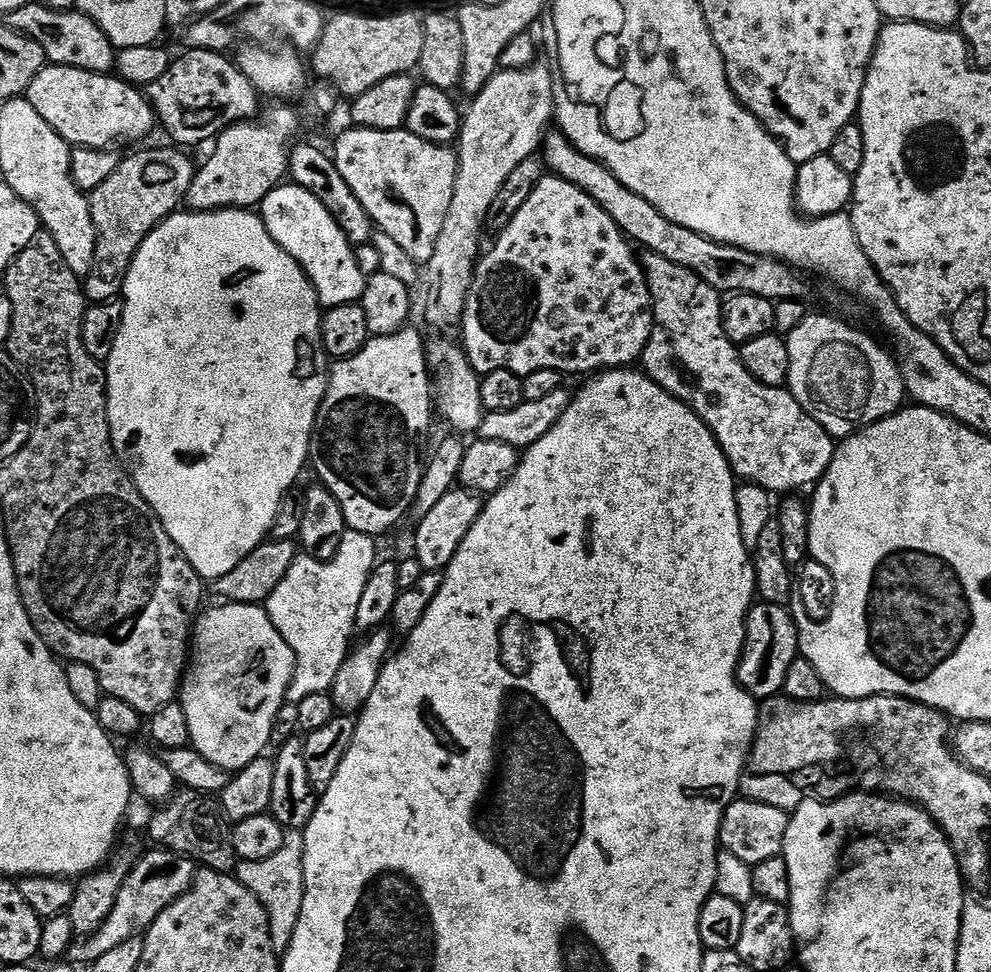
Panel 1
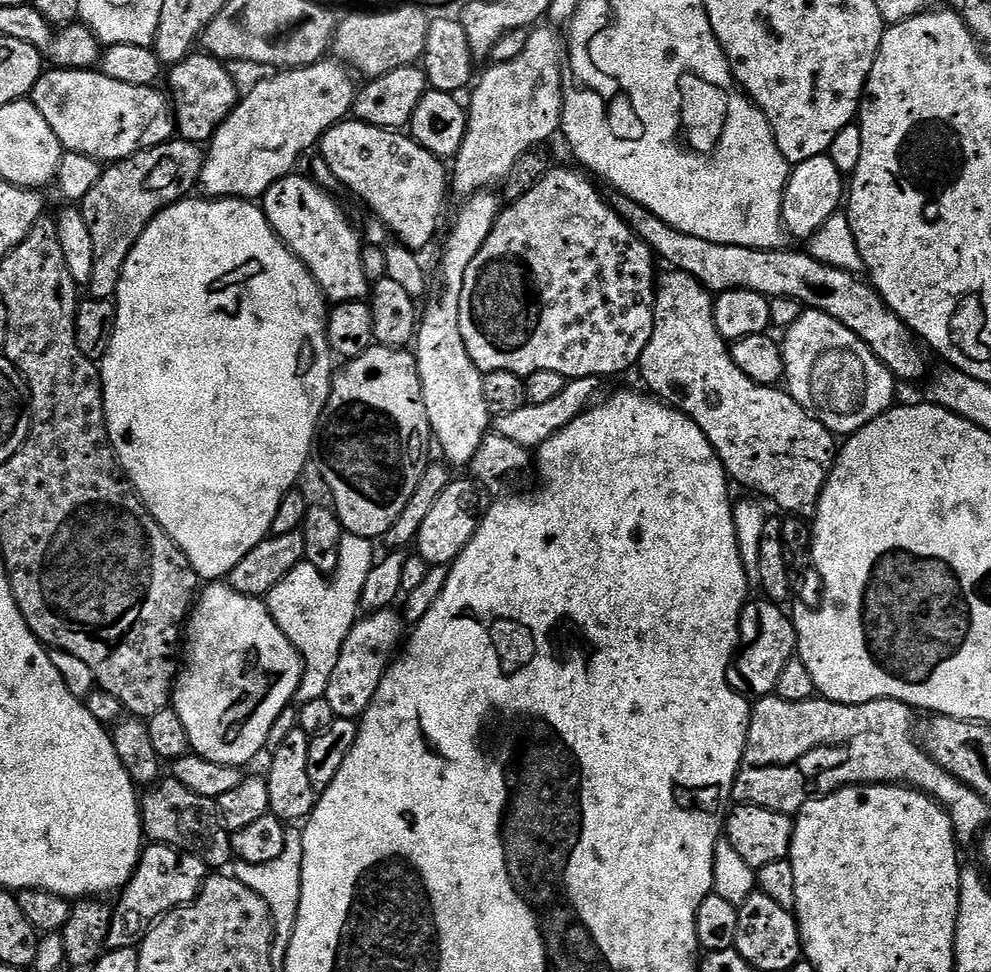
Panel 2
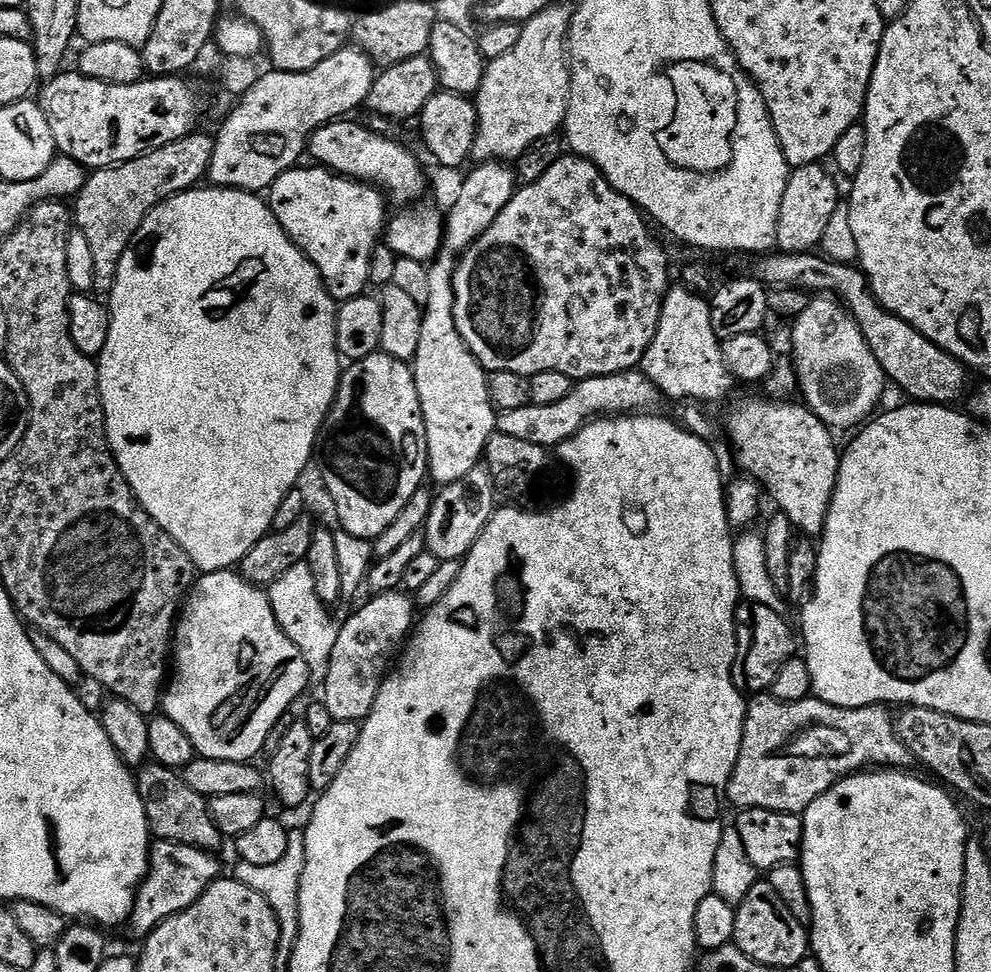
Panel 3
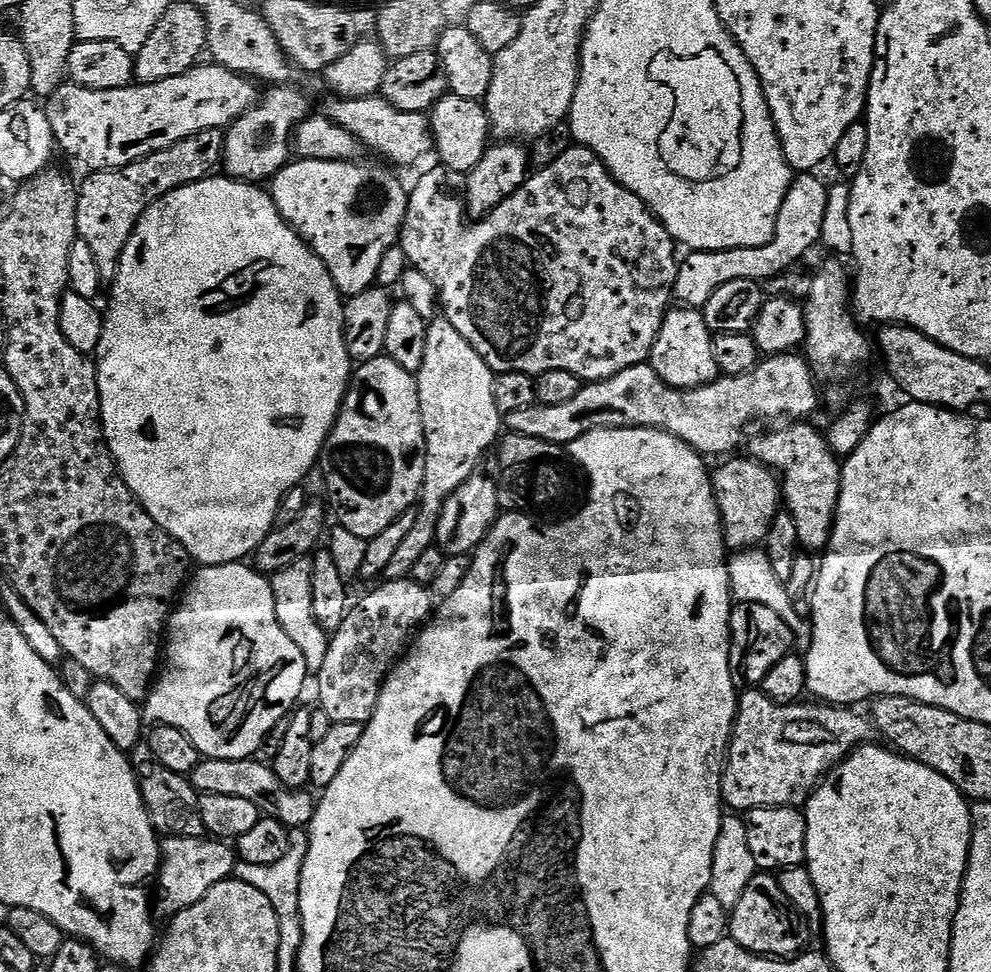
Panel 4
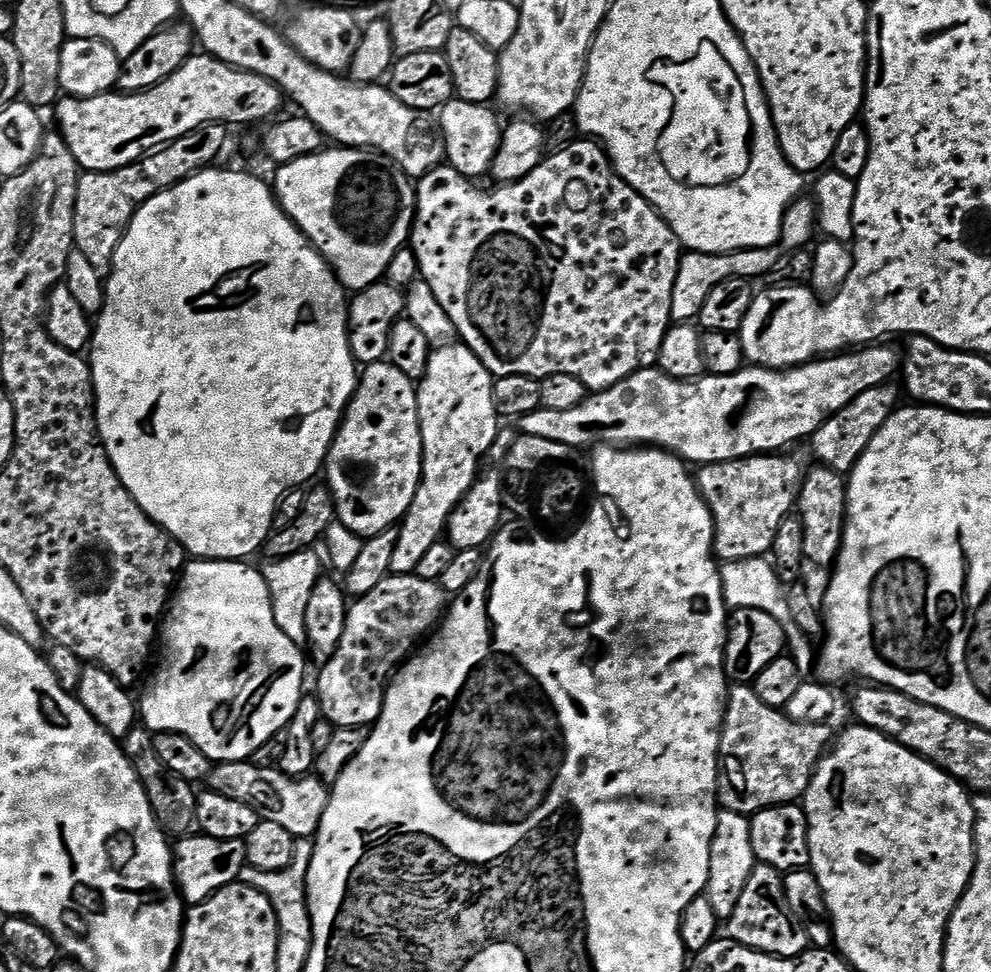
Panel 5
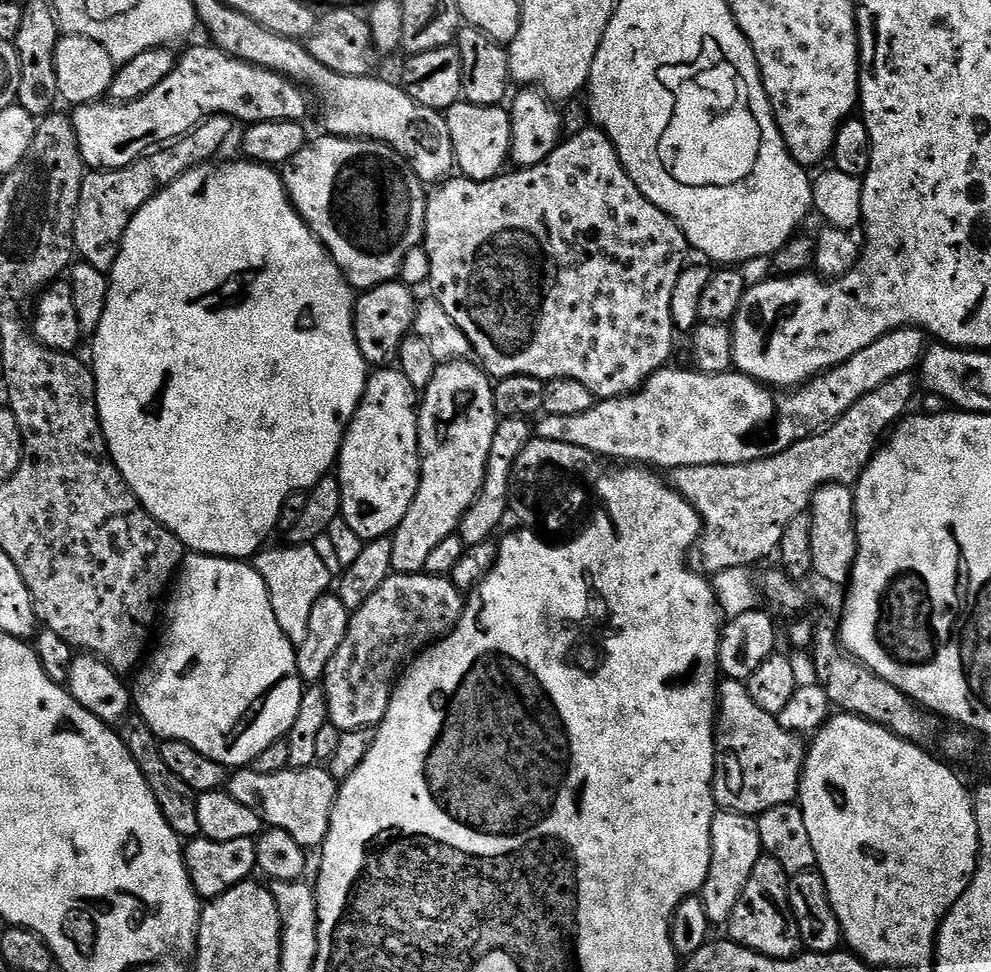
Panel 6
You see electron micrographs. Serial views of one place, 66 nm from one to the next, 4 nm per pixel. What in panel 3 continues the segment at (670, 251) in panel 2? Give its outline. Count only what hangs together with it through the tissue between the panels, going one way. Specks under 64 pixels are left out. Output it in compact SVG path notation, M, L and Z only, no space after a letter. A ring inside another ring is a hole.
M812 252L764 254L757 260L760 261L756 264L754 276L761 284L772 288L797 288L809 294L827 294L843 304L852 313L852 320L858 330L862 330L862 338L866 338L866 346L870 346L874 358L878 358L878 366L882 366L885 377L891 383L893 380L908 395L905 397L909 401L952 406L960 395L963 397L969 391L968 367L930 342L930 338L914 330L914 326L906 323L901 316L885 310L877 302L872 287L868 285L868 277L859 267Z

